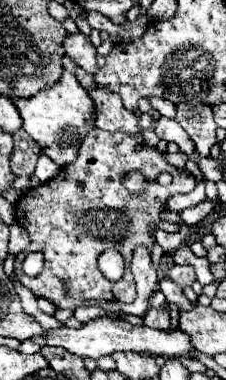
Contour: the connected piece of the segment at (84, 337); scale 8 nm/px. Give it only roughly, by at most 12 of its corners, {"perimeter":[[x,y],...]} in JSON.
{"perimeter":[[99,317],[81,329],[61,327],[21,343],[43,345],[79,357],[137,351],[193,361],[181,329],[159,331]]}

